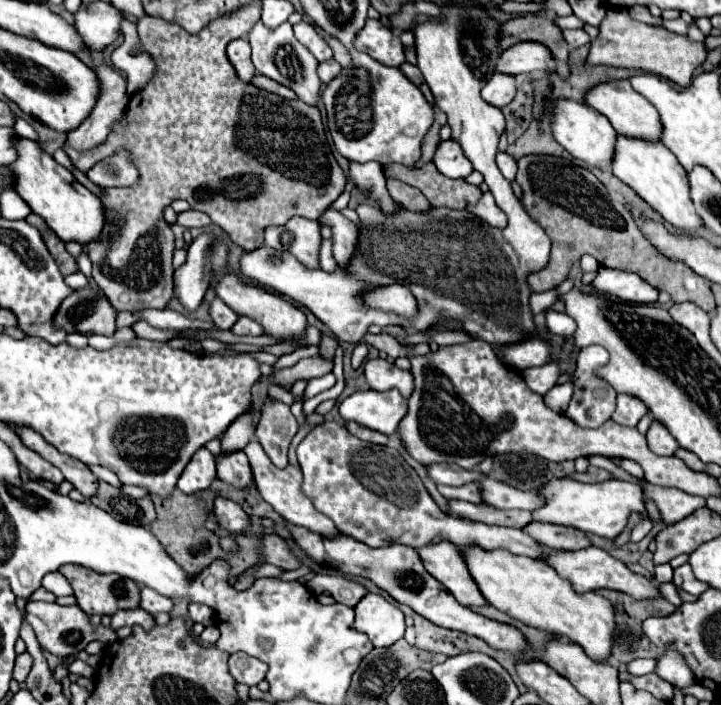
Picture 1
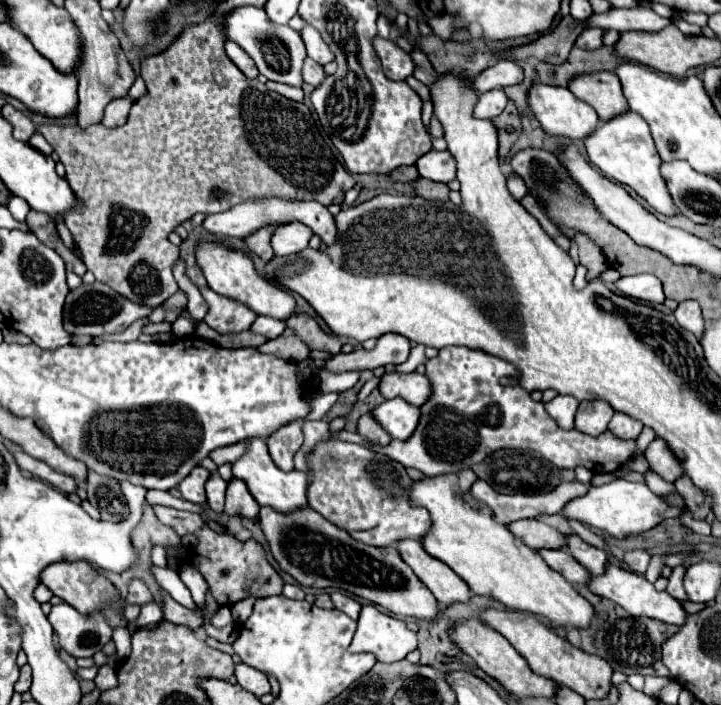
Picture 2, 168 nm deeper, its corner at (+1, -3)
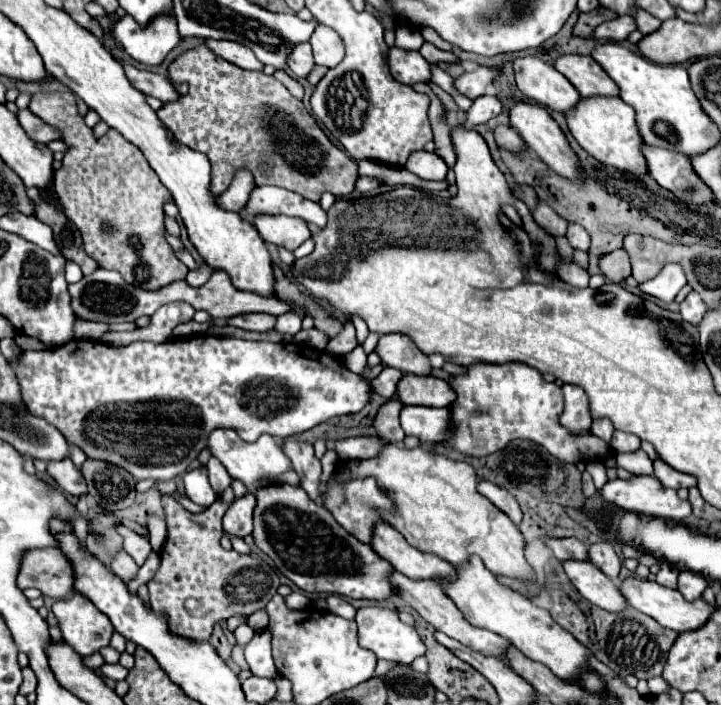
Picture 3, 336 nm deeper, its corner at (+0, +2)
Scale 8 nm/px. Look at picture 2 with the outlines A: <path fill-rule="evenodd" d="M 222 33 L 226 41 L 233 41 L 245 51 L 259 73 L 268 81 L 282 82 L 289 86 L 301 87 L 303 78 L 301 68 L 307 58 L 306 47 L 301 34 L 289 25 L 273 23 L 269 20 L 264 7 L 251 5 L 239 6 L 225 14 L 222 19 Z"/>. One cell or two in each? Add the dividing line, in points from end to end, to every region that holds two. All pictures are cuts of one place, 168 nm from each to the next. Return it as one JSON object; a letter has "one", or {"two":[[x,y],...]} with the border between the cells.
{"A":"one"}

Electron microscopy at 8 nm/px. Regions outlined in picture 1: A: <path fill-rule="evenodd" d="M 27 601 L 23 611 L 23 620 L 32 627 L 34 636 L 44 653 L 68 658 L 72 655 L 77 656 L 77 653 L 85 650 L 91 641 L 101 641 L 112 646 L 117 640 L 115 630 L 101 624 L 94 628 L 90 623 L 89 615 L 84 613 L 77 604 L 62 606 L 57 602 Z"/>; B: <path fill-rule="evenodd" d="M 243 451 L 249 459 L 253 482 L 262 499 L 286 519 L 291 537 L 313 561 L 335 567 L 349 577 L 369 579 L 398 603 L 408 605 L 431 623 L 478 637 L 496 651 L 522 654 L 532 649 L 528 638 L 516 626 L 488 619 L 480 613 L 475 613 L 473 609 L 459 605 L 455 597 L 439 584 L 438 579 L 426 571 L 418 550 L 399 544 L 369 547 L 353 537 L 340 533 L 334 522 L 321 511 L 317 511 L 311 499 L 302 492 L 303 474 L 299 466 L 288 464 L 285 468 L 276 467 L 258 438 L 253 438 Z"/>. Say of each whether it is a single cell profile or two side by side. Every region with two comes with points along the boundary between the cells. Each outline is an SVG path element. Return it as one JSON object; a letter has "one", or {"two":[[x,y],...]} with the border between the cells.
{"A":"one","B":{"two":[[288,524],[307,528],[311,532],[328,537],[340,534]]}}

